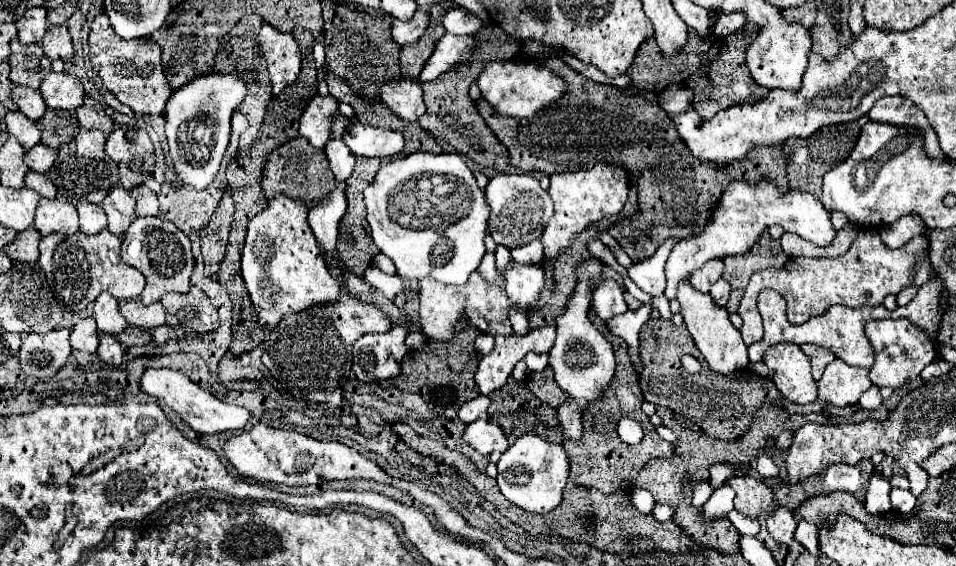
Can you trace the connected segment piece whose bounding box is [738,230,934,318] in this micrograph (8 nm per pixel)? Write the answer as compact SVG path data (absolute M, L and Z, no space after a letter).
M860 230L858 238L852 242L850 250L844 256L838 258L790 258L782 268L768 268L762 272L756 272L748 288L752 288L756 294L742 296L738 314L752 316L752 306L756 306L758 292L762 288L778 290L788 306L818 306L820 314L832 306L832 304L844 304L852 308L860 306L880 306L888 294L898 294L906 284L910 284L910 278L914 278L916 286L922 286L926 280L932 278L932 266L928 260L918 266L914 272L912 266L916 262L916 254L926 250L926 240L922 236L912 238L904 248L890 250L880 240L880 234L874 230Z

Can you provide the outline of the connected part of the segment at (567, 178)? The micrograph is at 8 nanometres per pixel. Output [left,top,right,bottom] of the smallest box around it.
[536,166,630,268]

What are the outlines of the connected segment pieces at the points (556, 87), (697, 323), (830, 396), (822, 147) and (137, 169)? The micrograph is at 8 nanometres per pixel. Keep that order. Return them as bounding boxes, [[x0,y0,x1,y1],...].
[[478,58,566,118],[678,280,750,376],[816,358,872,408],[786,116,870,198],[106,124,154,190]]

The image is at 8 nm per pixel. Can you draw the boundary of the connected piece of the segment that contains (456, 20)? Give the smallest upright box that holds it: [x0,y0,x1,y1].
[442,10,482,34]

